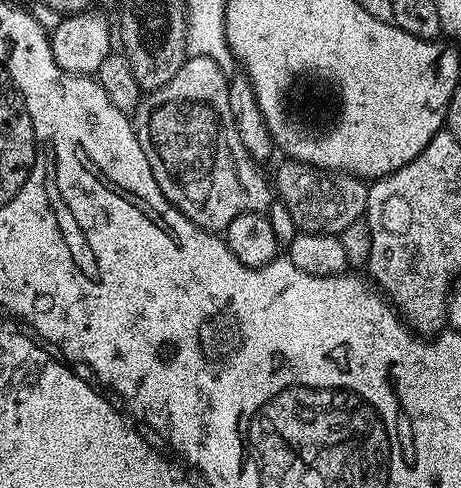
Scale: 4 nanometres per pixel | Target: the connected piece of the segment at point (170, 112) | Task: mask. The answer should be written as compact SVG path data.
M187 56L185 63L164 87L145 94L138 102L138 109L132 114L138 142L144 147L148 167L156 175L160 191L182 214L201 229L225 231L236 215L245 213L266 213L272 200L272 185L262 174L263 166L255 161L244 147L238 126L234 124L230 102L231 82L226 81L223 66L211 57Z

